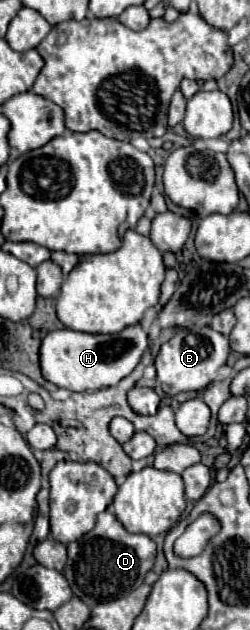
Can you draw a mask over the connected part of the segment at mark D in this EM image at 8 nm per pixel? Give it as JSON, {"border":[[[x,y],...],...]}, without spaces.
{"border":[[[110,510],[98,514],[96,526],[82,538],[68,544],[68,562],[62,570],[74,596],[90,608],[122,598],[144,584],[146,572],[154,566],[156,544],[146,534],[130,534]]]}

